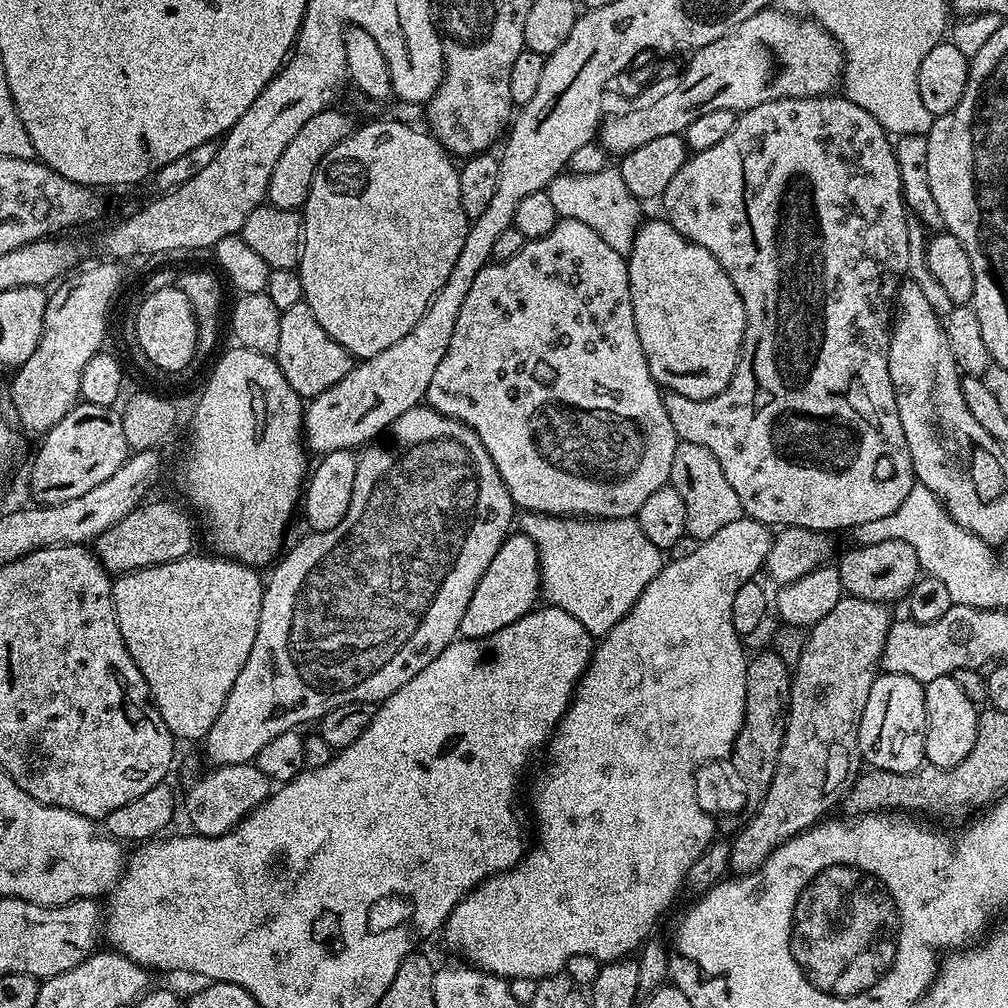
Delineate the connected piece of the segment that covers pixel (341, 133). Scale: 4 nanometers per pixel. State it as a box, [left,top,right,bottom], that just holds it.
[266,107,354,210]

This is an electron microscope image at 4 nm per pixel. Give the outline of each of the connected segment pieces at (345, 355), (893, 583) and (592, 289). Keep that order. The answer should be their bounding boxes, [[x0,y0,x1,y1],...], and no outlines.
[[274,302,354,398],[839,540,922,605],[426,219,678,520]]

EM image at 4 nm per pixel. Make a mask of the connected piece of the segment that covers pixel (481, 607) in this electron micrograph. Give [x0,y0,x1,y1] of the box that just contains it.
[459,534,540,640]

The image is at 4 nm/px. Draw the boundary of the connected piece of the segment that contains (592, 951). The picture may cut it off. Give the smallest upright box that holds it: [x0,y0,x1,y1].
[442,518,773,982]

